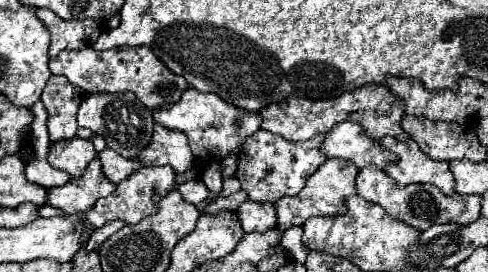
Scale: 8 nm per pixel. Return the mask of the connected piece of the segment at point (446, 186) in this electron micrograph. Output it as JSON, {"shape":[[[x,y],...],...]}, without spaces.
{"shape":[[[380,140],[384,148],[394,152],[398,156],[396,164],[390,164],[386,168],[386,174],[394,178],[400,186],[406,184],[434,184],[438,186],[446,196],[454,194],[454,176],[450,170],[450,162],[438,162],[428,158],[414,140]]]}

